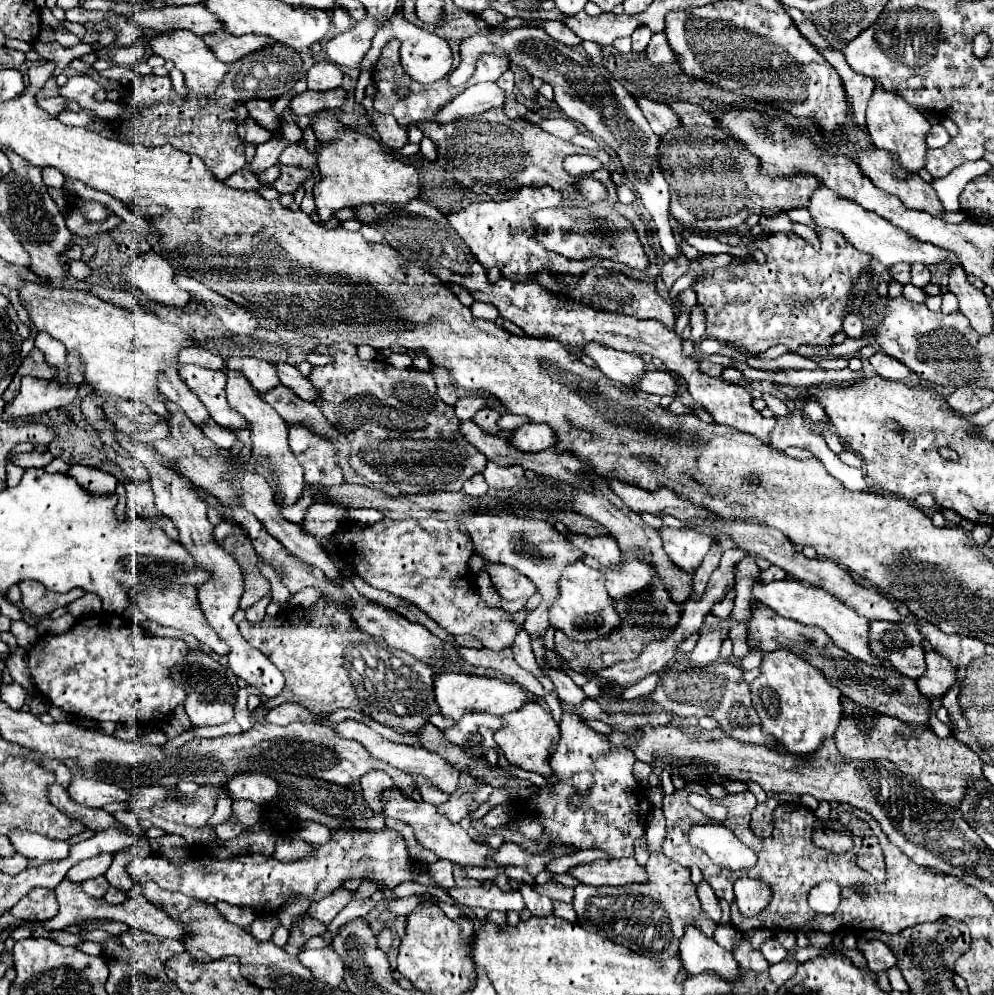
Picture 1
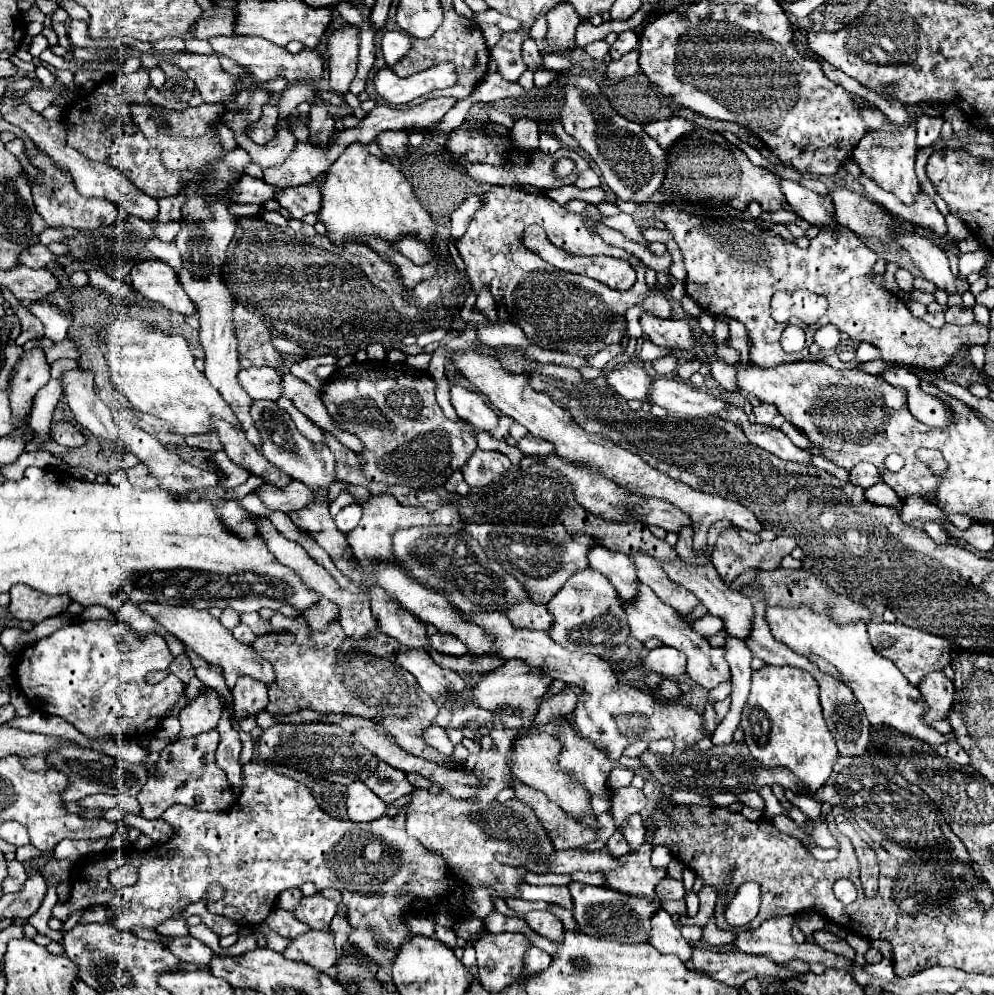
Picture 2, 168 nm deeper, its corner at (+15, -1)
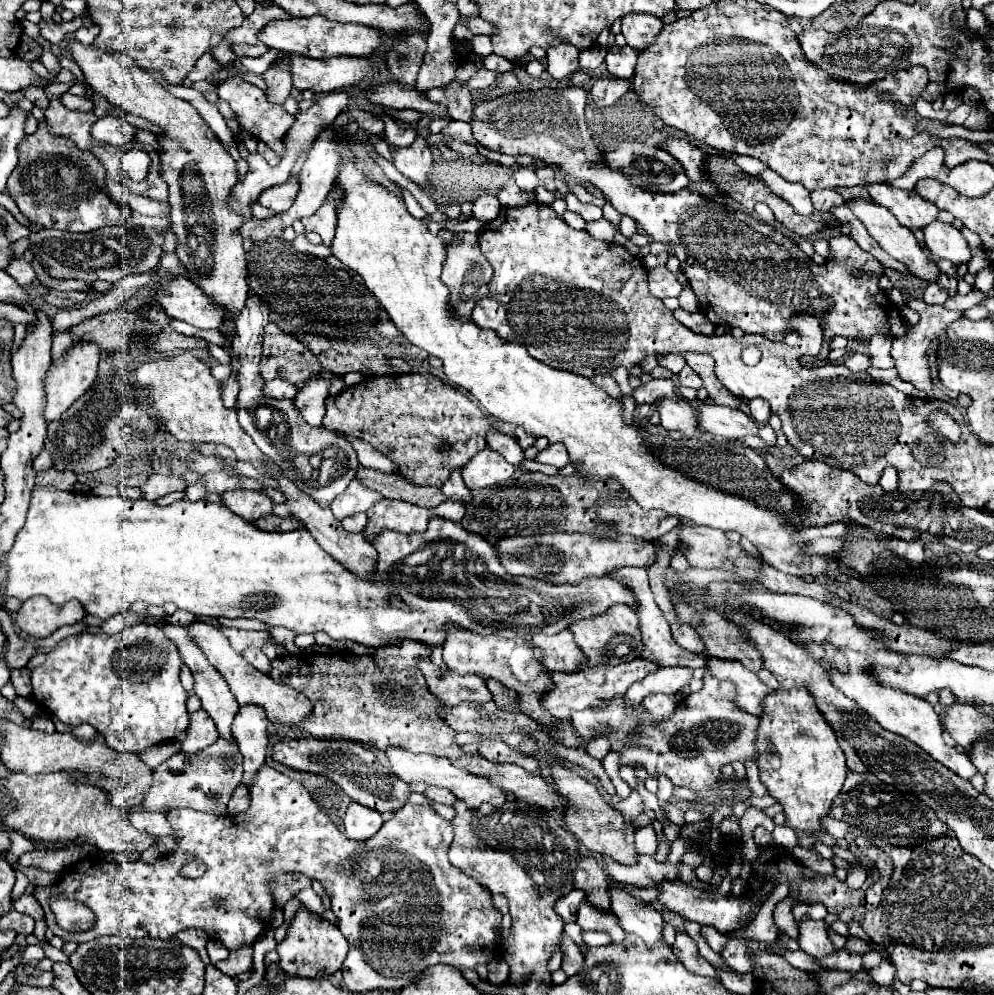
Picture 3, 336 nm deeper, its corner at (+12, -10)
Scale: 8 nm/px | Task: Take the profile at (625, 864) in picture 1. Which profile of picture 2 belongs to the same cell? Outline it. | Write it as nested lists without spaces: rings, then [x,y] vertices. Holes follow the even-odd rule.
[[[647,834],[645,843],[637,853],[627,853],[619,857],[619,867],[613,871],[603,871],[603,889],[617,889],[627,895],[653,897],[655,885],[665,877],[665,869],[651,867],[651,835]]]

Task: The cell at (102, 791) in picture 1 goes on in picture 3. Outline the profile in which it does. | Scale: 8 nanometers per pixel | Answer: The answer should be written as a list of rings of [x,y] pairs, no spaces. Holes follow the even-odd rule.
[[[146,810],[144,812],[130,812],[130,822],[138,830],[144,830],[148,834],[168,836],[168,838],[176,840],[176,830],[170,826],[164,812],[146,812]]]

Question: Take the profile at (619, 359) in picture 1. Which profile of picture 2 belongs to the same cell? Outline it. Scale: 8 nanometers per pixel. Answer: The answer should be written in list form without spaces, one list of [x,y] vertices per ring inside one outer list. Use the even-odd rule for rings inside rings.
[[[627,361],[623,369],[611,369],[607,373],[607,383],[625,399],[647,401],[651,381],[653,377],[643,367],[637,367],[631,361]]]

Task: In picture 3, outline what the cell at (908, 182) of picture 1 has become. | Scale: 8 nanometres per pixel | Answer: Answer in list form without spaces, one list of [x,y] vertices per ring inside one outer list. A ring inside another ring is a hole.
[[[932,222],[928,224],[928,228],[924,228],[924,240],[928,250],[938,256],[938,258],[946,258],[950,262],[958,264],[968,264],[972,254],[970,254],[970,246],[964,240],[962,232],[958,228],[954,228],[952,224],[944,224],[944,222]]]

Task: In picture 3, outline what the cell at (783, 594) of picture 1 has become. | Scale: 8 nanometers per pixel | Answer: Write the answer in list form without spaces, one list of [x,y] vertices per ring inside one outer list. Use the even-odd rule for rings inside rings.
[[[848,652],[848,660],[852,664],[852,672],[848,672],[848,676],[840,676],[840,672],[832,672],[832,668],[824,668],[832,676],[832,684],[836,684],[838,690],[842,690],[854,702],[858,702],[858,706],[864,708],[864,712],[868,712],[868,716],[872,716],[884,730],[908,738],[910,742],[920,746],[926,754],[930,754],[934,760],[944,764],[960,778],[968,780],[974,774],[978,774],[968,754],[958,752],[958,748],[952,748],[942,740],[942,726],[938,722],[938,714],[926,700],[916,696],[904,696],[904,692],[896,692],[896,688],[880,688],[880,684],[872,682],[870,676],[864,676],[864,672],[860,672],[860,668],[864,666],[864,656],[856,656],[854,652]]]

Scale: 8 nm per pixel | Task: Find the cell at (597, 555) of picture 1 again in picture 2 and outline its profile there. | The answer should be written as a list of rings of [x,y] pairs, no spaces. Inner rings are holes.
[[[593,545],[587,551],[587,559],[591,569],[603,573],[611,581],[611,585],[615,587],[615,591],[623,601],[629,601],[633,599],[633,595],[637,595],[637,585],[635,585],[637,569],[633,567],[633,563],[625,553]]]

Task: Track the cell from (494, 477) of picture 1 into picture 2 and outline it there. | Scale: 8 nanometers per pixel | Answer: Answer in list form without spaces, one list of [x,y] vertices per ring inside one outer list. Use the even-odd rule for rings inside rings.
[[[475,449],[471,459],[461,467],[469,487],[483,487],[501,477],[511,467],[511,461],[499,451]]]

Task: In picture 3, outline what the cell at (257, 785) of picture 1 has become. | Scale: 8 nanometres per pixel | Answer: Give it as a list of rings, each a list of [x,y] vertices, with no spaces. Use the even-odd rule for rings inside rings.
[[[164,624],[162,626],[162,630],[164,630],[164,634],[180,648],[180,656],[182,656],[182,660],[184,660],[184,664],[192,670],[192,674],[194,674],[194,692],[196,692],[196,696],[200,698],[200,702],[202,702],[202,708],[210,714],[210,718],[214,720],[214,724],[218,726],[218,732],[220,732],[220,736],[228,736],[228,740],[232,740],[232,732],[230,732],[230,726],[232,726],[232,720],[234,720],[234,716],[236,716],[236,712],[238,712],[238,704],[236,704],[236,698],[232,696],[232,692],[230,692],[230,688],[228,688],[228,684],[224,682],[224,678],[212,668],[212,664],[208,664],[208,660],[206,660],[206,656],[204,656],[204,652],[200,650],[200,646],[188,636],[188,630],[186,630],[186,626],[176,626],[176,624]]]

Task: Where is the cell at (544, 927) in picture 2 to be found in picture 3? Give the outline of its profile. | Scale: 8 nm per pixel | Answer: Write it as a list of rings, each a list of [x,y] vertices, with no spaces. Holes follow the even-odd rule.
[[[566,936],[562,950],[564,950],[562,970],[566,972],[568,978],[570,978],[570,976],[576,976],[576,974],[582,970],[582,966],[584,966],[584,956],[580,954],[580,948]]]

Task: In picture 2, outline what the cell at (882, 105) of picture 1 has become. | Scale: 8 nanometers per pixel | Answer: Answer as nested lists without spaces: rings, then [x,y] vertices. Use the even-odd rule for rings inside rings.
[[[889,119],[879,129],[871,129],[853,149],[853,157],[861,167],[861,173],[869,175],[879,187],[895,193],[903,203],[913,203],[913,197],[919,193],[919,181],[915,175],[915,125],[897,125]]]

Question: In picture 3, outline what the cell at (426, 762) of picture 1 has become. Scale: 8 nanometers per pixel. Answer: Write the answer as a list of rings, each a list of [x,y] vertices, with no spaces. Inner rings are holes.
[[[388,748],[386,752],[386,758],[392,766],[392,772],[402,778],[406,784],[412,784],[412,782],[424,782],[428,786],[438,786],[438,788],[446,788],[450,790],[456,798],[464,800],[470,808],[478,808],[480,804],[484,802],[490,802],[494,806],[502,806],[506,802],[506,792],[492,784],[488,778],[484,776],[476,776],[476,774],[470,774],[462,768],[456,768],[448,758],[436,758],[436,756],[430,756],[430,754],[412,754],[404,748]]]

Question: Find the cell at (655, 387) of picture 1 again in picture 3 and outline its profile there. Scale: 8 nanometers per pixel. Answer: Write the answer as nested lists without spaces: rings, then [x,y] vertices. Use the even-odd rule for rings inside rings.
[[[716,404],[712,406],[698,406],[698,420],[700,426],[720,438],[728,438],[728,440],[742,440],[744,436],[750,434],[758,434],[760,426],[742,410],[732,410],[732,408],[718,408]]]

